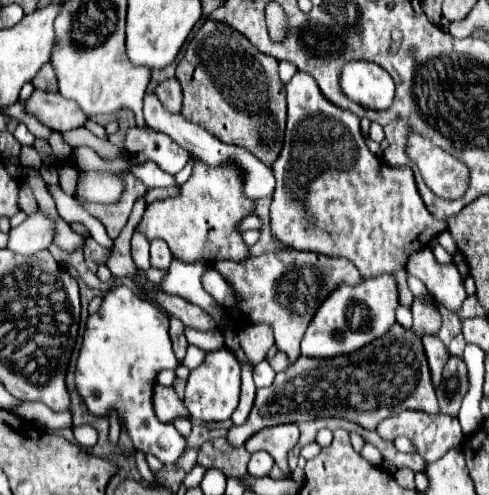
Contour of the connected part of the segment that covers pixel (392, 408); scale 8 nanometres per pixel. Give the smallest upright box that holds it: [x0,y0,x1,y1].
[228,324,438,446]

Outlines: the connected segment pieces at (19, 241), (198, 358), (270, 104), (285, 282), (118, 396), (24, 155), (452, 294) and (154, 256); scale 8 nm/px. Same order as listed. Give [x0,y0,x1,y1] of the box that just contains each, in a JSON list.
[[8,212,54,256],[182,346,206,370],[176,20,286,166],[214,248,362,364],[76,286,184,464],[19,146,42,170],[406,246,466,312],[150,240,172,270]]

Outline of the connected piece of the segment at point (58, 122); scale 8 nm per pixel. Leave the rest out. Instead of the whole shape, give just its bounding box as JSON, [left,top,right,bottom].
[24,90,86,132]

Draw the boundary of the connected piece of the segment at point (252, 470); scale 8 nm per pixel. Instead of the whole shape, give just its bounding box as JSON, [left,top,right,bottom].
[248,452,274,478]

